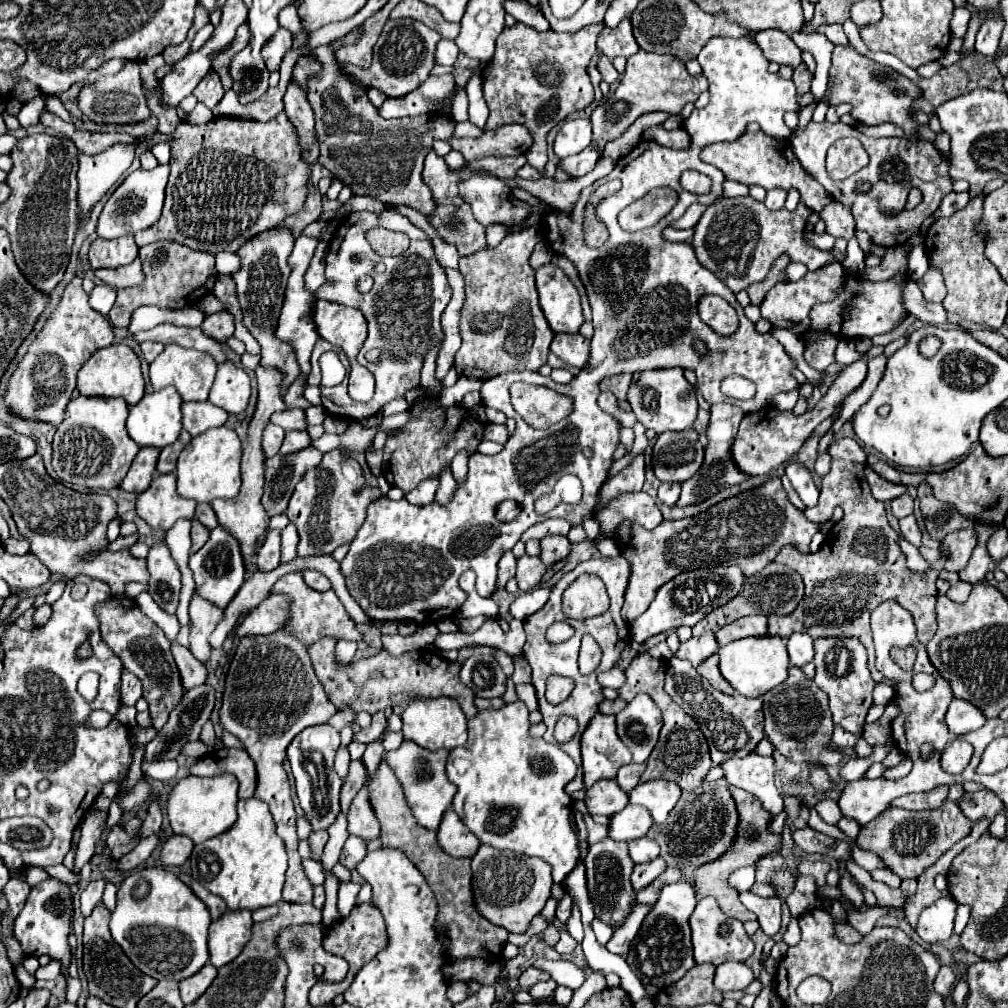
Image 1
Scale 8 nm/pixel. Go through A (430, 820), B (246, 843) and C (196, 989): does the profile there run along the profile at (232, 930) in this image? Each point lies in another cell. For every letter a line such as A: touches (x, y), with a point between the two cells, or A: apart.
A: apart
B: touches (240, 909)
C: touches (212, 964)

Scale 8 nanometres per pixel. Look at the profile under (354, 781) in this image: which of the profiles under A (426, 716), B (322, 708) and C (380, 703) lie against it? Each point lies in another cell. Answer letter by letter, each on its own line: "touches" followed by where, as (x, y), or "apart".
A: apart
B: apart
C: apart

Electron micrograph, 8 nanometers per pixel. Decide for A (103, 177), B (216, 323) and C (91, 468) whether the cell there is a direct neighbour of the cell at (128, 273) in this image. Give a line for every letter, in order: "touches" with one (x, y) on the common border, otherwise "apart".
A: apart
B: apart
C: apart

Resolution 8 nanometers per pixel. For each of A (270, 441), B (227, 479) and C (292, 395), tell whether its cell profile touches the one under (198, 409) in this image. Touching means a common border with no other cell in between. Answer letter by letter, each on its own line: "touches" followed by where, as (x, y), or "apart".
A: apart
B: touches (208, 429)
C: apart

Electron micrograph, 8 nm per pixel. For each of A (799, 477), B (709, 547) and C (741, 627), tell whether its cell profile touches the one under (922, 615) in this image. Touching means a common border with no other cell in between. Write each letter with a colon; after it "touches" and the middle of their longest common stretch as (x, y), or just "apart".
A: touches (816, 502)
B: touches (792, 545)
C: touches (767, 625)

